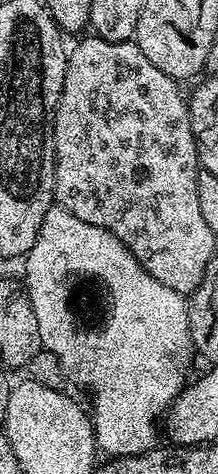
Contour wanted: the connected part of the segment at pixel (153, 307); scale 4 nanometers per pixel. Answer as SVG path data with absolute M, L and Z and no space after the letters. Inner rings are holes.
M56 204L49 209L47 216L43 216L43 228L39 228L39 236L35 240L33 247L29 249L29 253L24 255L24 262L25 278L23 277L23 285L27 293L29 293L31 308L35 311L35 320L39 327L39 340L41 341L42 351L48 352L50 350L61 361L61 366L65 369L66 376L75 385L86 386L93 393L91 417L93 419L93 431L97 437L98 451L109 458L126 458L127 456L150 453L158 445L158 443L156 444L157 426L159 430L159 423L166 417L166 411L169 409L169 406L187 385L184 358L191 354L191 343L189 341L189 303L186 295L179 292L171 292L171 288L167 288L167 284L159 284L159 280L155 280L155 276L151 276L151 272L143 269L139 264L139 260L135 260L132 252L110 230L104 230L95 224L87 224L87 220L79 220L79 216L71 216L71 212L67 212L63 207ZM77 274L101 274L101 278L105 278L105 282L109 282L109 286L113 286L113 298L117 298L117 302L114 305L113 322L109 322L109 331L105 334L92 334L84 326L73 326L73 317L69 314L67 299L69 299L69 286L73 286L73 278L77 278ZM101 345L105 345L105 358L97 358L97 346Z

